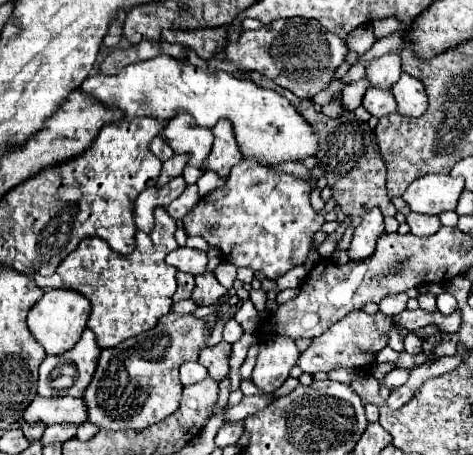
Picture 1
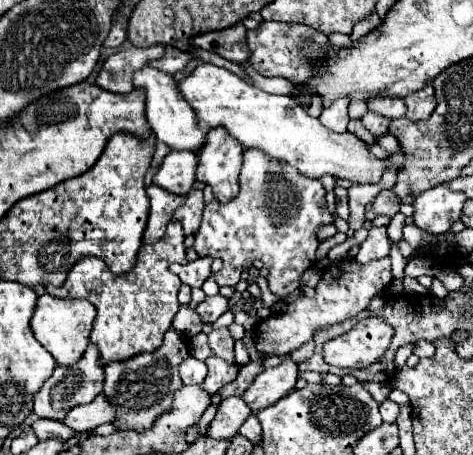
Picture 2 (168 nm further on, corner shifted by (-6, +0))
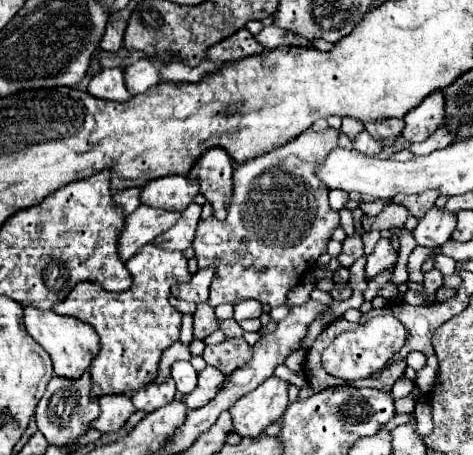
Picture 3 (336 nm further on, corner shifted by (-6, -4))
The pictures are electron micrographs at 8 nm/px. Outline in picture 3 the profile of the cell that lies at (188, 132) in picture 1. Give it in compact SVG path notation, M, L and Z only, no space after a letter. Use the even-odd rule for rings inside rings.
M140 59L140 61L124 67L124 83L126 83L130 95L144 93L148 87L156 85L158 81L160 81L158 67L154 63L150 63L148 59Z

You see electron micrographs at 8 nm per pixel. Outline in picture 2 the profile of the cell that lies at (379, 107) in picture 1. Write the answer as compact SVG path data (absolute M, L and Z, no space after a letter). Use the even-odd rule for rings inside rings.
M368 111L364 117L362 117L362 123L366 129L370 129L372 135L382 135L388 131L388 125L390 125L390 119L384 117L384 115L376 115L374 111Z

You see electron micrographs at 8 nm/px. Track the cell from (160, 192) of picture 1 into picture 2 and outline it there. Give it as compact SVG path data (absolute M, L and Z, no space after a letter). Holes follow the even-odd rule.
M150 185L148 197L150 197L150 215L144 231L144 243L156 243L158 239L164 237L166 225L172 219L174 209L184 203L186 195L174 195L158 185Z

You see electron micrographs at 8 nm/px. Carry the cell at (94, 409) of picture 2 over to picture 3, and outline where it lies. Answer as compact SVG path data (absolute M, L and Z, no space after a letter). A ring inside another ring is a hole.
M104 395L100 399L100 407L102 407L102 415L92 423L92 427L102 433L118 431L128 421L128 417L136 411L128 395Z

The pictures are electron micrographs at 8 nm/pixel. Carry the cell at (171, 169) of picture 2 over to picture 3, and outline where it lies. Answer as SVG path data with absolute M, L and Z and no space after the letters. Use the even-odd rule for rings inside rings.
M162 177L154 179L140 191L140 201L150 207L158 209L174 209L184 211L194 197L198 195L198 183L190 181L188 177Z

